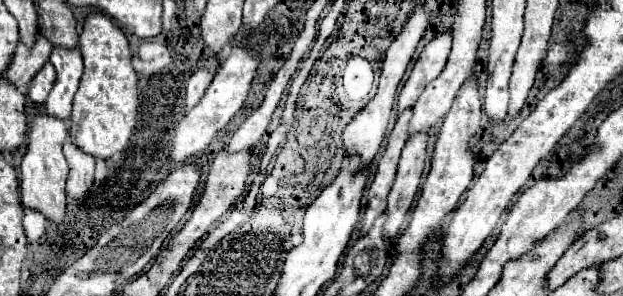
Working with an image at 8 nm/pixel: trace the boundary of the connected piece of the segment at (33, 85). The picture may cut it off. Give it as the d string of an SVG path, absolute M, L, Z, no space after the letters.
M46 63L42 67L42 73L38 73L38 77L34 77L34 81L30 81L30 89L28 89L28 97L34 101L34 103L44 103L52 85L56 81L56 69Z

